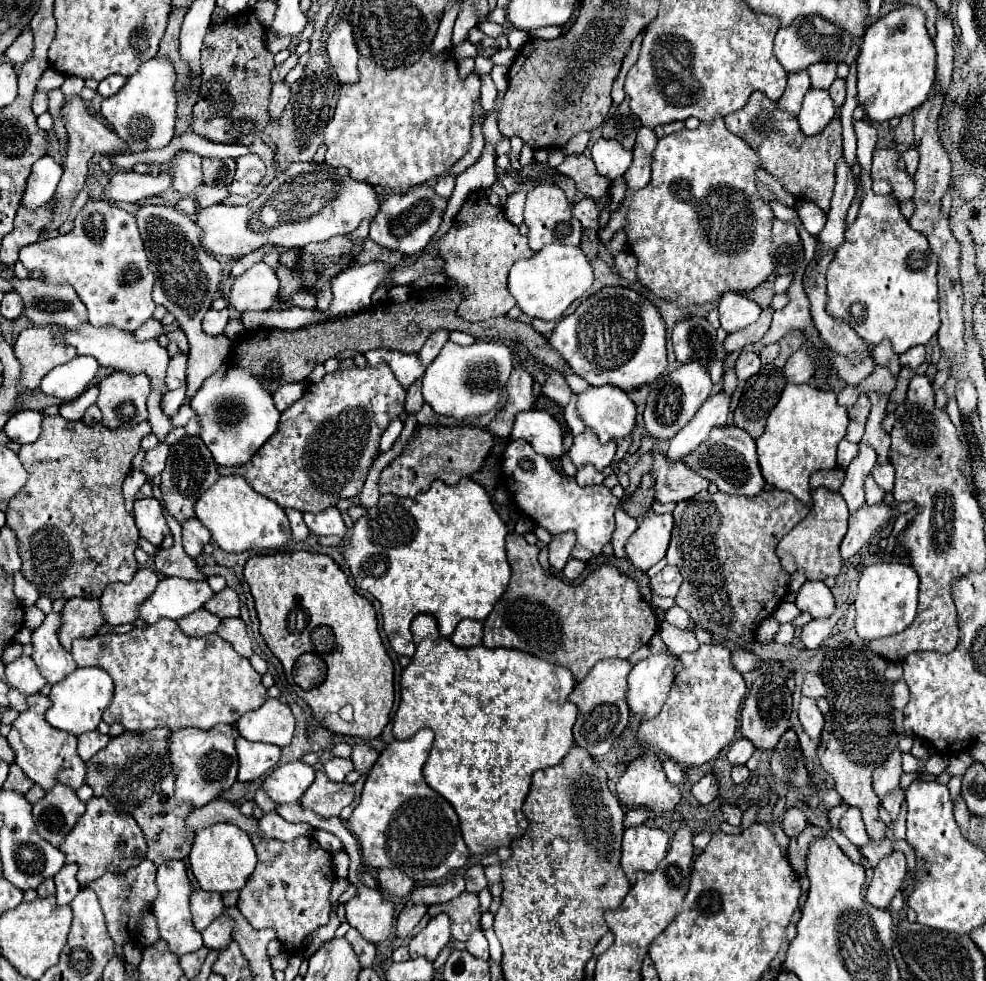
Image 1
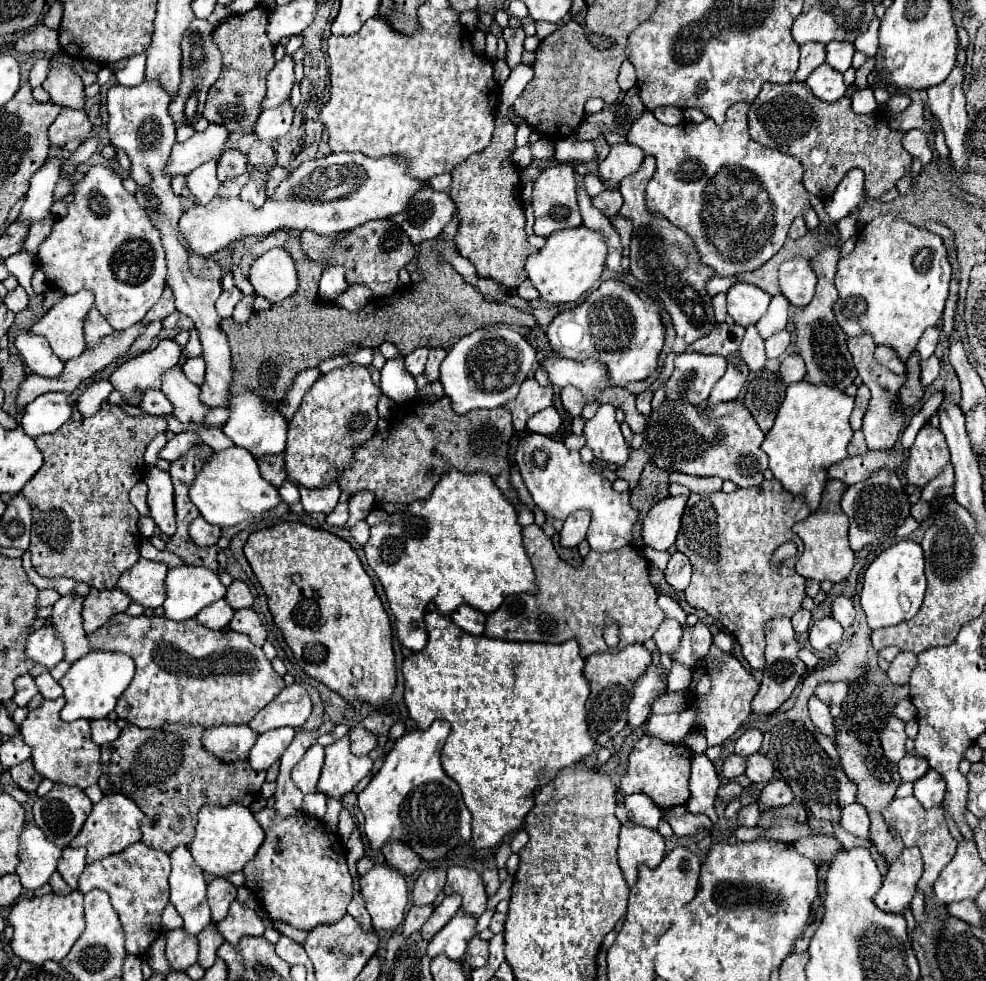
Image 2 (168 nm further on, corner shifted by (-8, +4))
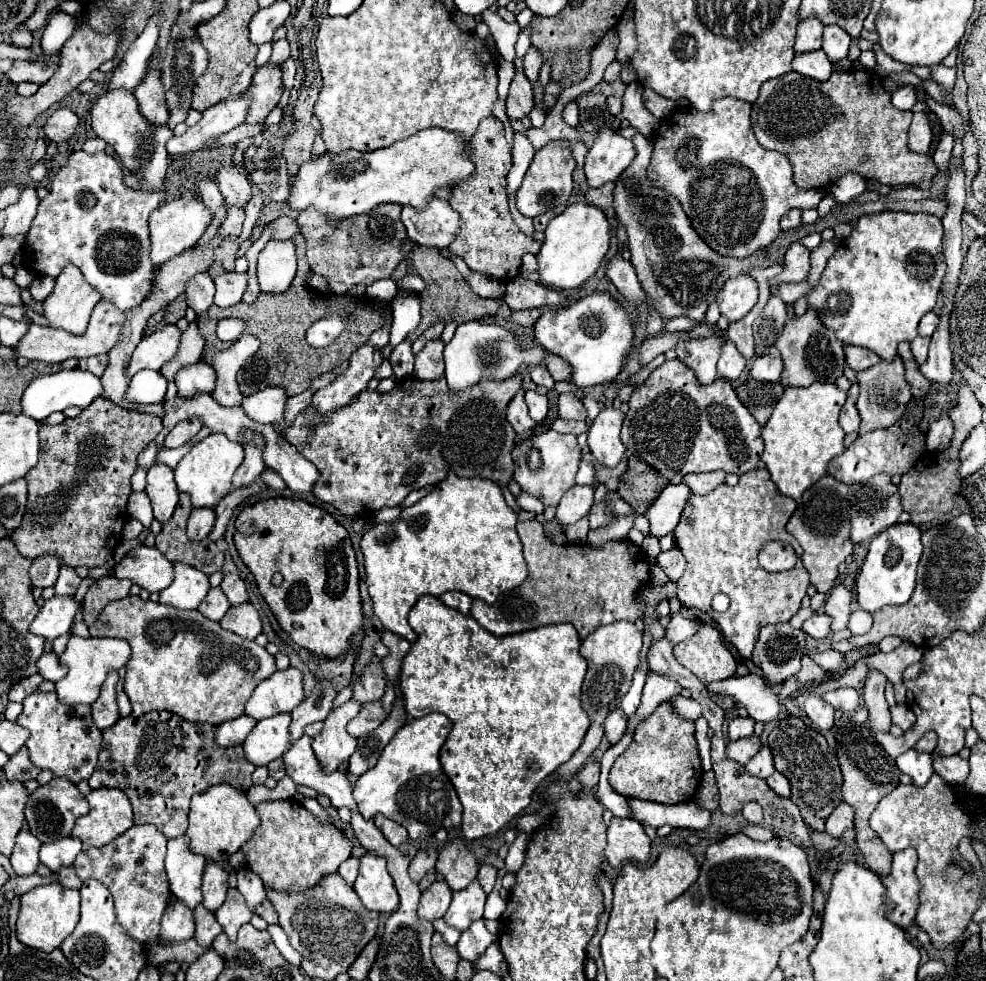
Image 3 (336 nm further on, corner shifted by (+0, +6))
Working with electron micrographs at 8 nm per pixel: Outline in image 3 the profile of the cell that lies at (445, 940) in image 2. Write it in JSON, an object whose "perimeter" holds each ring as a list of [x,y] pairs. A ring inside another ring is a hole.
{"perimeter":[[[475,880],[461,892],[453,892],[453,902],[443,916],[443,922],[451,928],[457,928],[459,932],[467,930],[473,922],[483,918],[483,906],[485,906],[485,892],[479,888],[479,882]]]}

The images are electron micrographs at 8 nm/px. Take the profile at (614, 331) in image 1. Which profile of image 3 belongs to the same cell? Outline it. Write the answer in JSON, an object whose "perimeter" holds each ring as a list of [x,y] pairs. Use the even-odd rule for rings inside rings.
{"perimeter":[[[593,292],[575,304],[561,310],[547,310],[535,322],[535,340],[549,352],[569,362],[573,382],[577,386],[607,384],[623,370],[629,352],[633,350],[633,336],[637,326],[637,312],[625,310],[609,292]]]}

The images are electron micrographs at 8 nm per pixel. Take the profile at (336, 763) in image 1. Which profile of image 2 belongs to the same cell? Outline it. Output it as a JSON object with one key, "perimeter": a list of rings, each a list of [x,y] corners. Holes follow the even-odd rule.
{"perimeter":[[[355,726],[351,730],[351,752],[361,756],[369,754],[377,746],[377,734],[371,734],[369,730],[363,730],[363,726]]]}

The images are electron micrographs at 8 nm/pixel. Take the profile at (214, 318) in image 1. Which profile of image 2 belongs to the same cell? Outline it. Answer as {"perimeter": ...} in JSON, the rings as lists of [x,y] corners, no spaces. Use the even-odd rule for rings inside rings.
{"perimeter":[[[233,288],[233,290],[223,290],[221,292],[221,298],[217,300],[217,314],[221,318],[225,316],[231,316],[233,314],[233,308],[235,304],[243,298],[243,292],[239,288]]]}

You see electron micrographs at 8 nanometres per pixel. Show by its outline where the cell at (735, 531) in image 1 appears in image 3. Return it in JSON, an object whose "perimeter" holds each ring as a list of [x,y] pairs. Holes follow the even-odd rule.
{"perimeter":[[[751,470],[745,476],[741,476],[735,486],[721,484],[705,496],[691,494],[685,504],[685,510],[681,514],[681,520],[673,532],[675,544],[687,560],[685,574],[677,582],[677,598],[685,606],[707,612],[719,624],[725,640],[731,642],[743,658],[751,658],[751,652],[759,638],[759,630],[767,624],[789,622],[791,616],[797,614],[797,610],[801,608],[801,600],[807,594],[809,574],[801,560],[797,560],[795,568],[791,568],[787,572],[777,572],[777,574],[765,572],[757,564],[757,552],[765,542],[781,540],[781,542],[797,544],[795,538],[785,530],[785,524],[793,512],[795,512],[795,500],[781,496],[777,492],[775,484],[769,478],[769,472]]]}

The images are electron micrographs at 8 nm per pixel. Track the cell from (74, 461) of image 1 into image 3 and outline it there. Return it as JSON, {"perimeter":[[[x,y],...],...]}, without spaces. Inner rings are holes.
{"perimeter":[[[107,398],[93,400],[81,416],[65,420],[59,426],[41,424],[39,428],[39,462],[25,476],[29,498],[21,526],[11,534],[21,556],[37,560],[39,556],[55,556],[61,566],[109,566],[109,574],[115,568],[113,550],[121,542],[121,530],[127,516],[127,498],[131,494],[131,476],[137,468],[137,454],[143,446],[155,440],[161,432],[161,418],[155,414],[127,410],[119,404],[111,404]]]}

